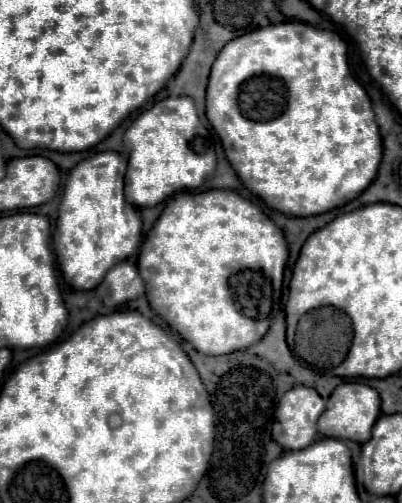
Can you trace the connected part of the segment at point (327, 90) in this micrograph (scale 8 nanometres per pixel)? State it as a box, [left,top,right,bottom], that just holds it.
[206,21,382,217]

